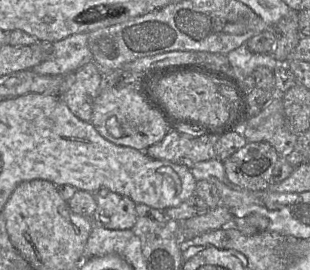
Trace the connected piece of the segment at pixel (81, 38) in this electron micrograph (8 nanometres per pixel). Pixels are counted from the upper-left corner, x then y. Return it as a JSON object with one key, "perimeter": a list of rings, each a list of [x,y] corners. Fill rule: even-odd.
{"perimeter":[[[79,33],[52,43],[51,56],[30,70],[40,75],[67,75],[92,61],[88,33]]]}

